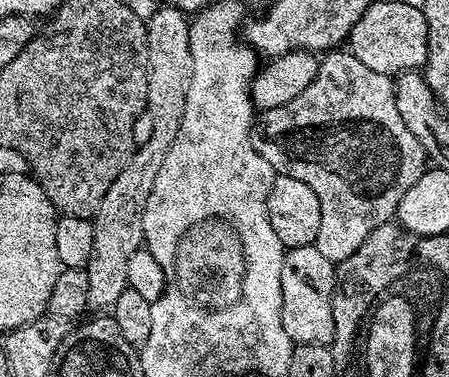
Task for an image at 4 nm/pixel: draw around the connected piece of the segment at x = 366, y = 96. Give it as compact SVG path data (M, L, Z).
M334 49L318 62L315 81L311 81L295 101L287 101L287 105L279 105L279 109L260 112L255 123L255 146L273 172L307 181L307 185L315 189L321 210L315 245L319 253L335 265L351 257L379 225L396 216L403 193L407 193L427 169L423 145L419 145L415 133L411 133L411 129L403 125L403 117L399 117L393 85L390 76L367 69L348 49Z

